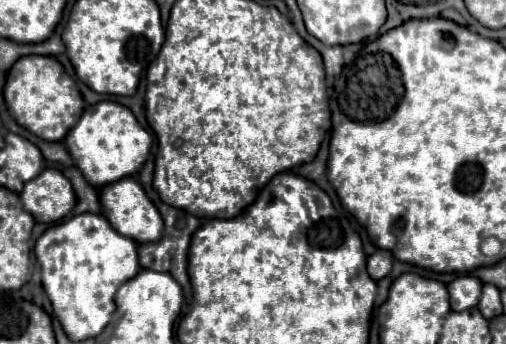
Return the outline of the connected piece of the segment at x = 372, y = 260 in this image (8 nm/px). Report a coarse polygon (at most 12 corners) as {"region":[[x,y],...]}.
{"region":[[392,253],[368,257],[368,275],[378,281],[392,269]]}

